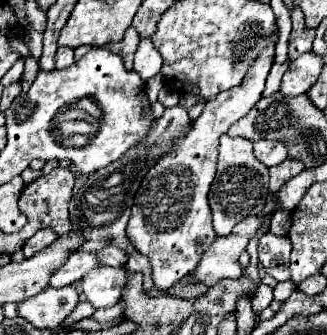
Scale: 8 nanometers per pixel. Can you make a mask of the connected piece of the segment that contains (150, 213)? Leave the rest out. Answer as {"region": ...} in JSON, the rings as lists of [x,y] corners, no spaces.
{"region":[[[275,28],[275,38],[267,48],[261,50],[257,60],[249,66],[245,80],[239,88],[225,90],[215,100],[205,104],[203,114],[193,122],[191,130],[175,144],[169,156],[163,156],[141,182],[137,190],[135,204],[131,208],[131,218],[127,224],[127,236],[131,244],[151,260],[155,288],[171,288],[177,280],[189,274],[205,248],[215,240],[211,224],[211,208],[207,204],[207,192],[217,172],[219,138],[229,130],[233,122],[243,118],[261,98],[265,88],[265,78],[273,66],[275,44],[279,40],[279,28]]]}

